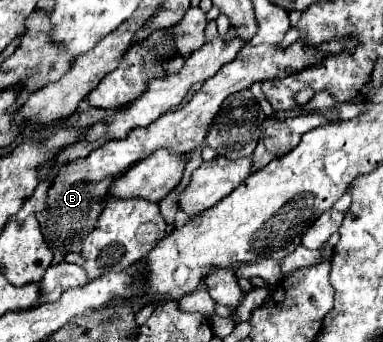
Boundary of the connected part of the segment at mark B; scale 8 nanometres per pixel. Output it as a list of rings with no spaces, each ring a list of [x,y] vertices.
[[[354,37],[354,41],[328,41],[326,45],[320,45],[318,49],[306,49],[306,45],[302,45],[302,41],[296,41],[288,47],[280,47],[280,45],[254,47],[254,45],[246,43],[240,49],[238,57],[234,61],[230,61],[228,65],[224,65],[214,77],[206,79],[202,89],[184,107],[180,107],[178,111],[168,111],[158,121],[150,123],[148,127],[134,129],[126,139],[108,141],[100,149],[92,151],[88,157],[68,163],[54,177],[54,185],[48,193],[48,209],[36,215],[40,229],[50,245],[50,249],[54,251],[54,263],[60,263],[66,253],[80,249],[82,239],[86,237],[86,233],[90,233],[94,229],[94,225],[102,213],[102,199],[104,199],[108,187],[112,185],[112,179],[120,177],[136,161],[150,157],[158,149],[170,149],[176,153],[194,151],[196,147],[200,147],[204,143],[206,131],[208,131],[212,119],[216,117],[222,101],[228,95],[248,89],[256,81],[262,83],[262,81],[286,77],[290,73],[298,73],[310,65],[318,65],[318,61],[322,57],[326,57],[326,53],[342,53],[342,49],[354,49],[354,45],[358,45],[358,37]]]

